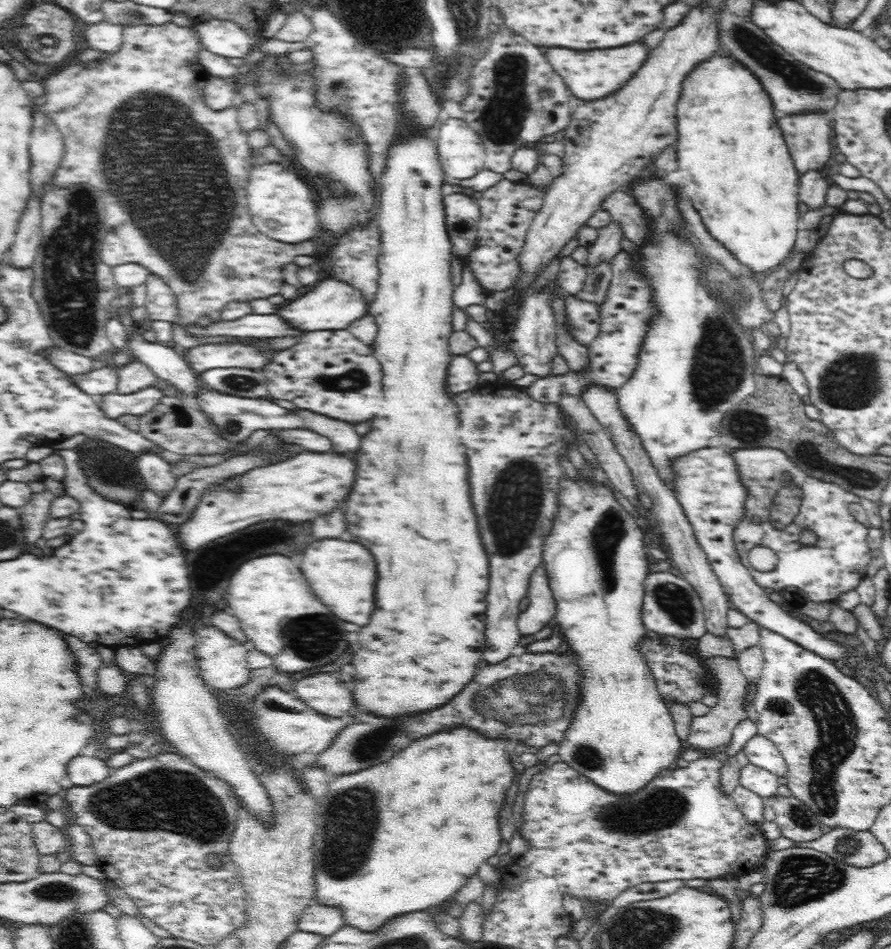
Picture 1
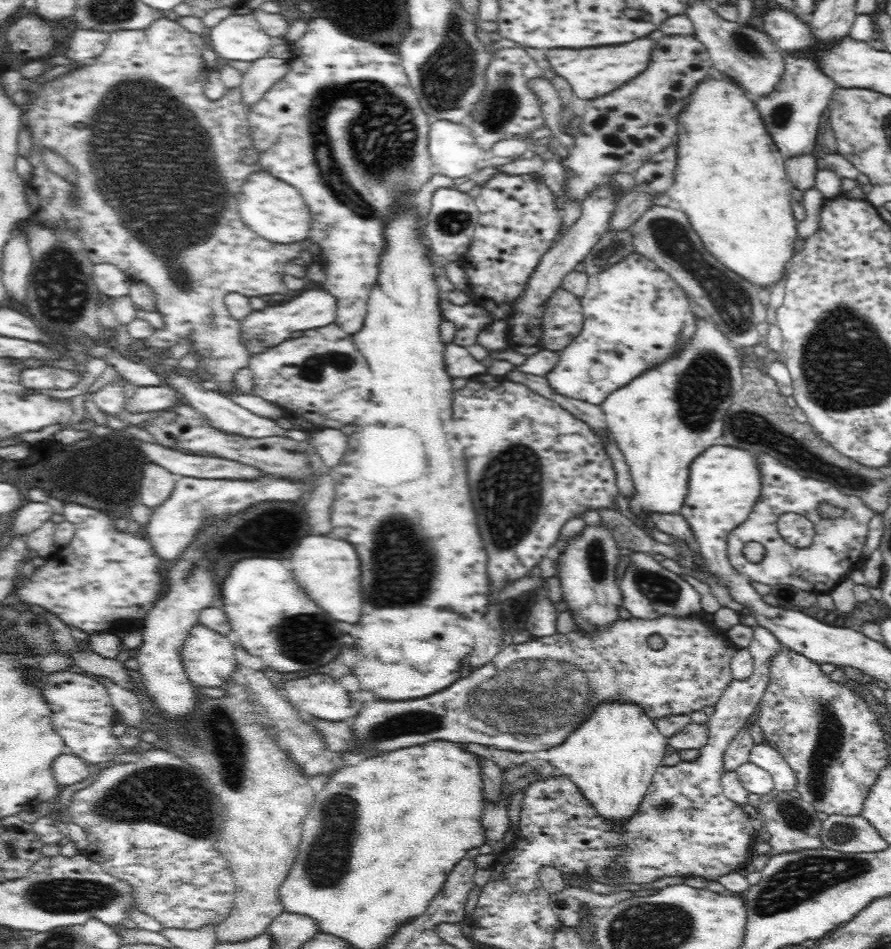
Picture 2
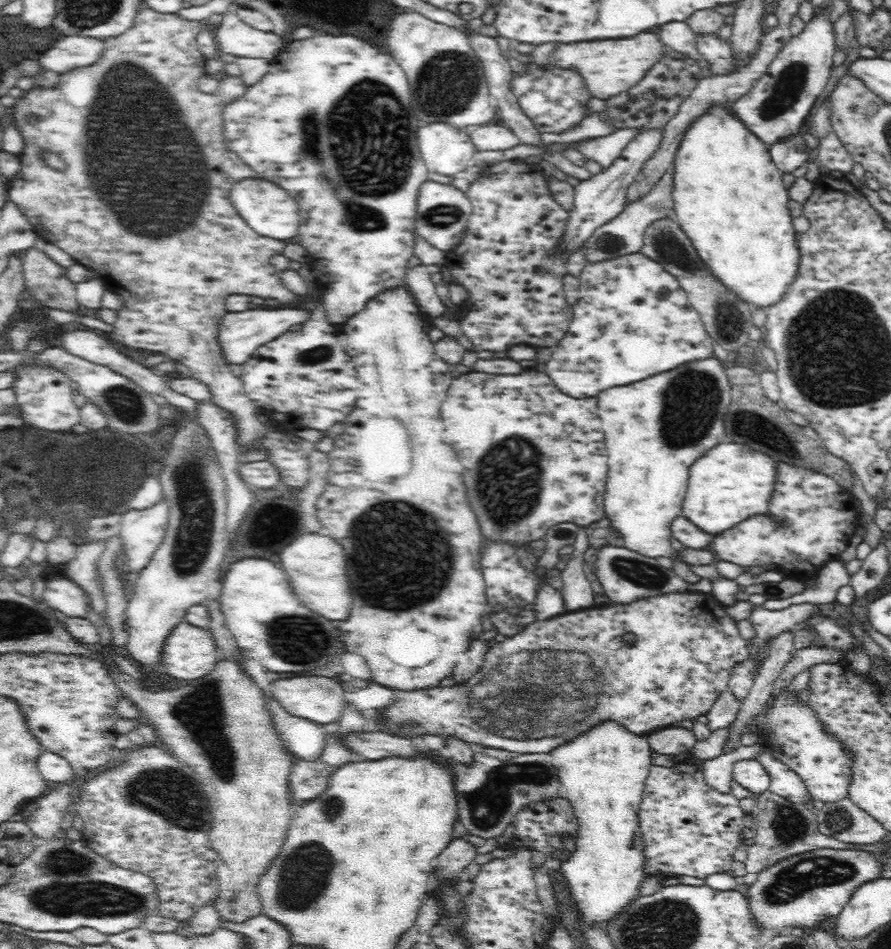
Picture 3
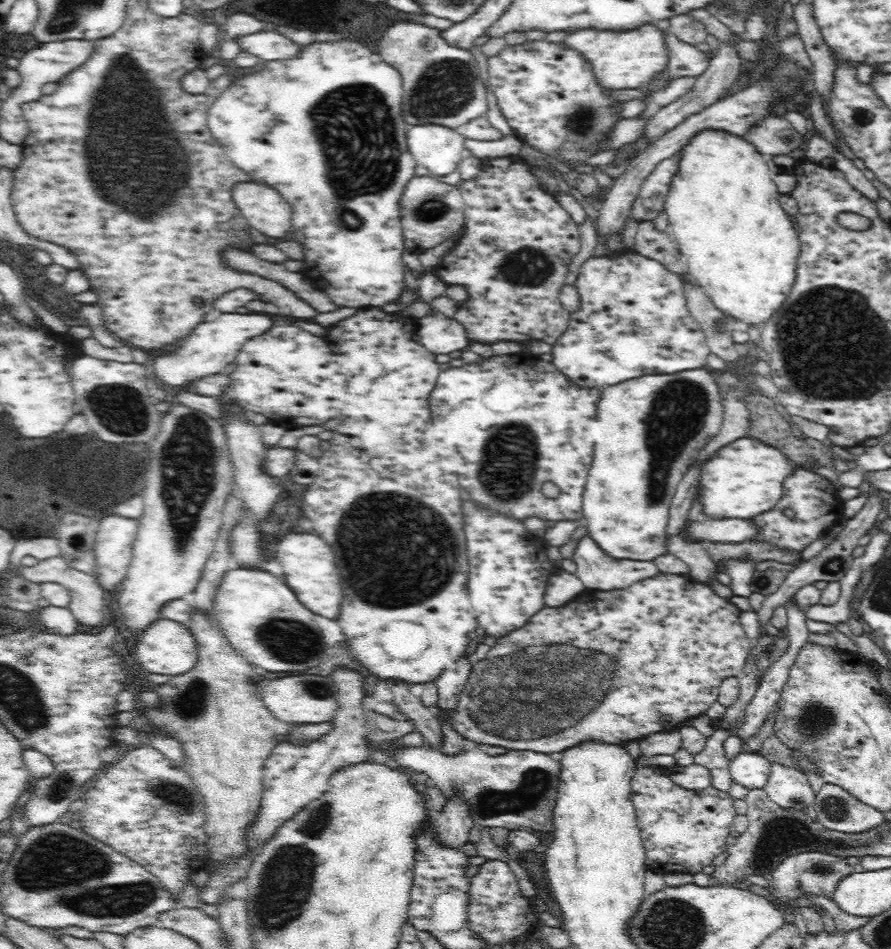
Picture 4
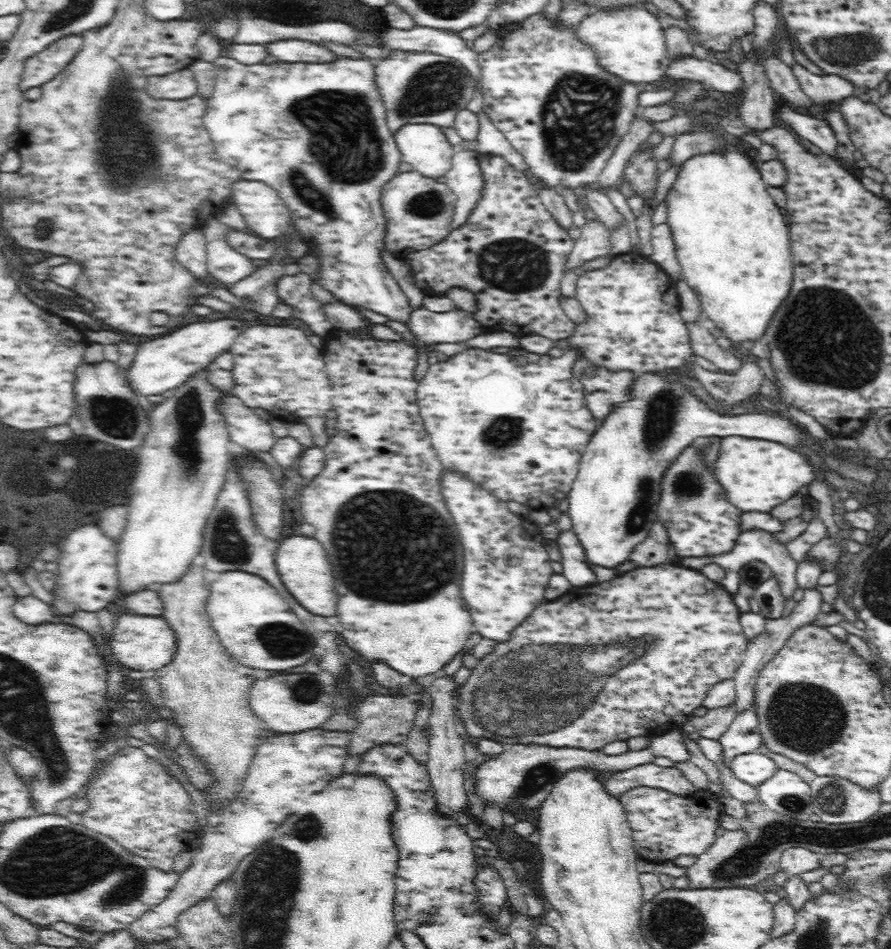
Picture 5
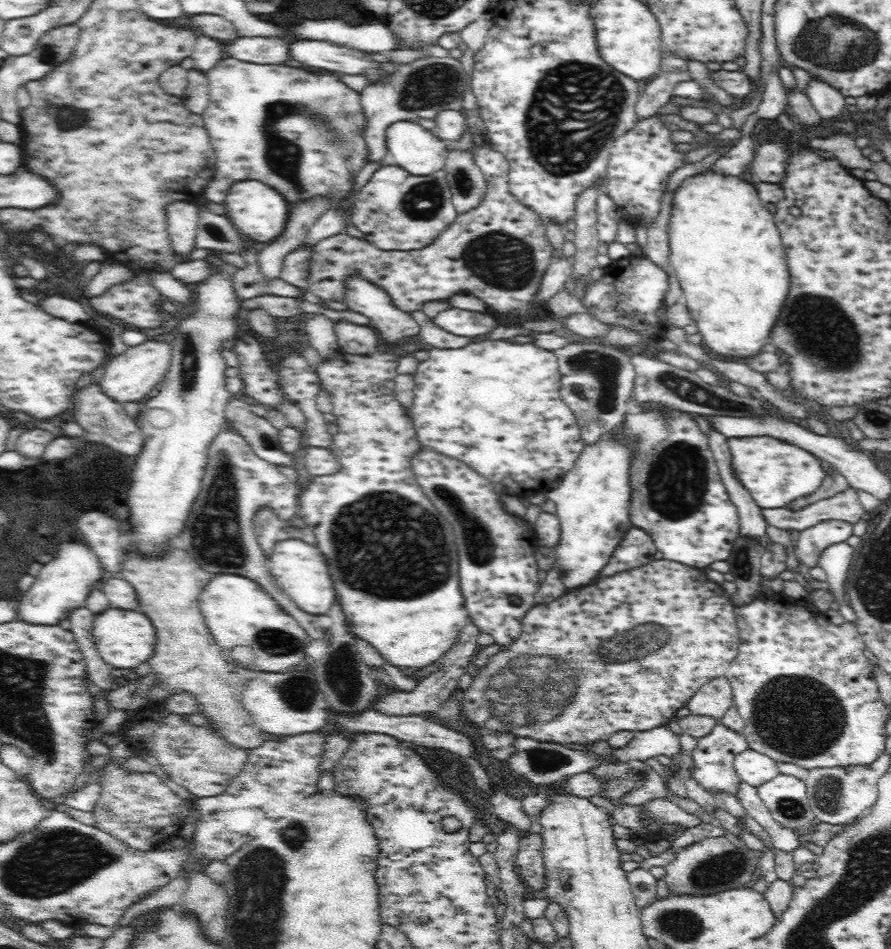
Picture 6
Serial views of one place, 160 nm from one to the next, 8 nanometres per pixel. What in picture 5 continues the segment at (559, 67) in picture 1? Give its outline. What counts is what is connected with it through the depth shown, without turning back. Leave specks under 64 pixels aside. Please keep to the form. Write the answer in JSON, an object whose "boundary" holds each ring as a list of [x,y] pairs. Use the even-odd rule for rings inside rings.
{"boundary":[[[622,5],[612,10],[596,10],[580,21],[576,32],[581,41],[591,45],[596,60],[600,60],[599,65],[624,81],[656,82],[670,64],[664,24],[643,6]]]}

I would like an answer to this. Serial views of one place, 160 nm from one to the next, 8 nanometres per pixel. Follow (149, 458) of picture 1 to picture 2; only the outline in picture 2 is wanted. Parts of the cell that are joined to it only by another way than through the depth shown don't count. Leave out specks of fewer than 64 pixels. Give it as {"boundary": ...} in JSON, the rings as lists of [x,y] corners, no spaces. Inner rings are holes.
{"boundary":[[[156,463],[144,464],[138,502],[144,506],[159,507],[168,500],[178,479],[173,472]]]}

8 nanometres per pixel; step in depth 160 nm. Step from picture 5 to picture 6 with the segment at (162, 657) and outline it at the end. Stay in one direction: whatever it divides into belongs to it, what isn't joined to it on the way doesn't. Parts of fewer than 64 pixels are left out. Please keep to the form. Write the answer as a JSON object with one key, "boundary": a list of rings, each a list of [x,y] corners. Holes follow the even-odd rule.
{"boundary":[[[107,609],[96,615],[92,635],[96,639],[96,649],[100,657],[114,668],[136,668],[152,658],[157,635],[152,621],[140,610]]]}

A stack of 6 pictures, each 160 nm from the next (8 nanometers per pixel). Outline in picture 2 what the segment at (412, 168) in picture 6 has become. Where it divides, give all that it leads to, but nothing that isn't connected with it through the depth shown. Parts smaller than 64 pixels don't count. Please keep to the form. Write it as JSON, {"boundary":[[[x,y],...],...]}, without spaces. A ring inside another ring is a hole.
{"boundary":[[[433,119],[428,151],[435,172],[452,179],[468,177],[477,172],[480,150],[468,122]]]}

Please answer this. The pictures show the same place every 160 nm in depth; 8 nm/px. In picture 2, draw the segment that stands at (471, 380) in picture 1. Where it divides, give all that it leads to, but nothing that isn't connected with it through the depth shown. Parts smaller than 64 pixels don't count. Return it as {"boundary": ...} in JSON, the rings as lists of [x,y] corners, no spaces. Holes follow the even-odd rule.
{"boundary":[[[447,343],[444,351],[445,367],[452,380],[455,378],[465,378],[470,380],[476,375],[483,375],[487,372],[486,366],[474,359],[466,347]]]}

